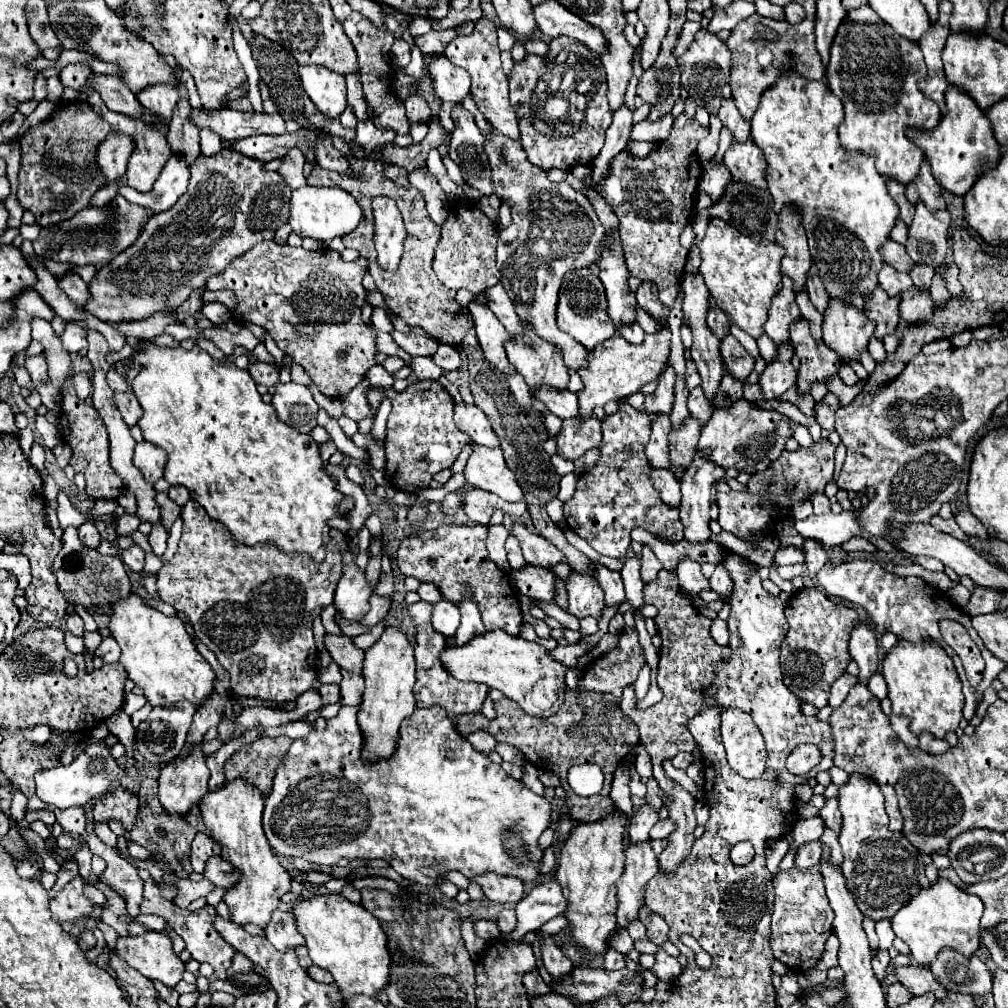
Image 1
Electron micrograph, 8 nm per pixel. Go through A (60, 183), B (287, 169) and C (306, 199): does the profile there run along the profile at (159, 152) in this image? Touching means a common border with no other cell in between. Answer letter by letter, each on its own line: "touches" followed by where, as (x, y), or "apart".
A: touches (99, 114)
B: apart
C: apart

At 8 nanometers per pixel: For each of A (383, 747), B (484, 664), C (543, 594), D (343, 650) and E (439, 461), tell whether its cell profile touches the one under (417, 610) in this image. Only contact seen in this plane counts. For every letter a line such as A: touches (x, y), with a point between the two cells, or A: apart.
A: touches (415, 675)
B: touches (457, 678)
C: apart
D: apart
E: apart

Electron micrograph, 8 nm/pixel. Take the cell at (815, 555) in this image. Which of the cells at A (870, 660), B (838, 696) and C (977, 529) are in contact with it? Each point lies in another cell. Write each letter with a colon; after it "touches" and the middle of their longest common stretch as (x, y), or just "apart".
A: apart
B: apart
C: apart

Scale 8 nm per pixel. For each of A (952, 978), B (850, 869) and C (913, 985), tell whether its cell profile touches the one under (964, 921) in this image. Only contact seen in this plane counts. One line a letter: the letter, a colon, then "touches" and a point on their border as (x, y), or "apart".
A: touches (953, 949)
B: touches (909, 900)
C: touches (919, 964)

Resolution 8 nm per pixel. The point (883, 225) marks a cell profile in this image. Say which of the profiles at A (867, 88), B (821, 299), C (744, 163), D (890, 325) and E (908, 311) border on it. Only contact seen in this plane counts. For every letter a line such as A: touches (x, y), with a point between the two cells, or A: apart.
A: touches (840, 139)
B: touches (821, 279)
C: touches (764, 159)
D: touches (869, 294)
E: apart

